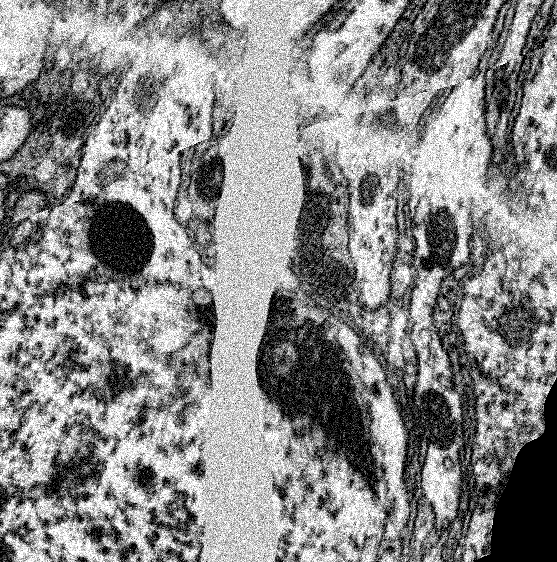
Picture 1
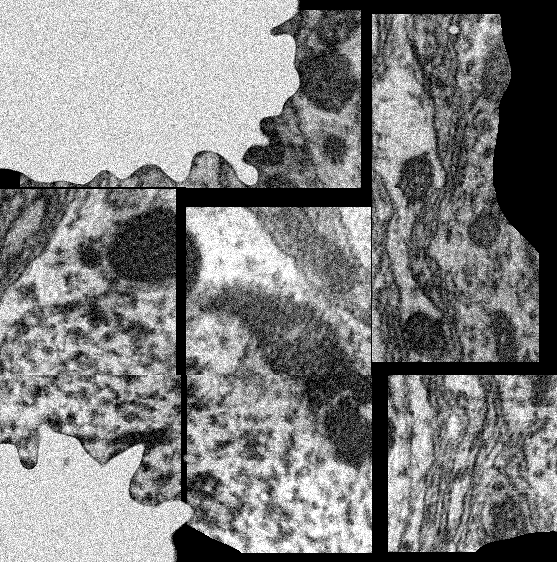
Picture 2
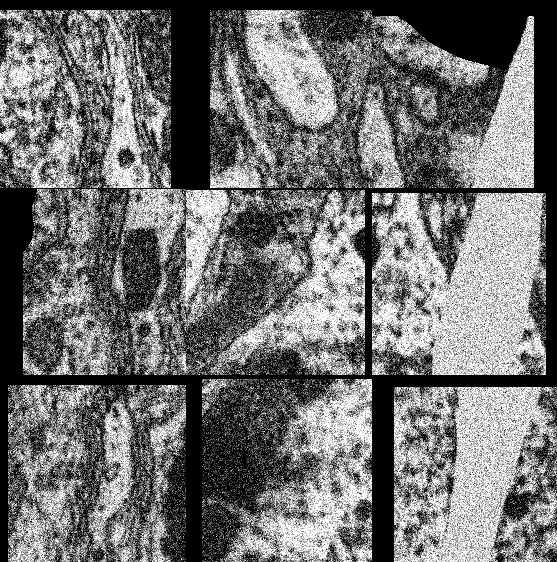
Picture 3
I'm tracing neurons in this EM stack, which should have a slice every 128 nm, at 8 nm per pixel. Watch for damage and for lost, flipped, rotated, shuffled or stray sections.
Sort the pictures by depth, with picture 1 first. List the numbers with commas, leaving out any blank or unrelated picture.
1, 2, 3

